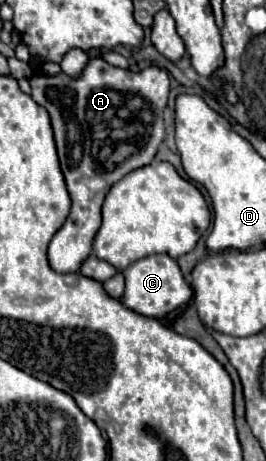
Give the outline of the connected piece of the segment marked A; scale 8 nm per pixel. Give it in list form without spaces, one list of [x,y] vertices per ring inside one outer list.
[[[91,58],[85,64],[79,78],[69,78],[65,72],[59,72],[59,74],[41,74],[39,72],[29,78],[29,84],[31,84],[33,100],[49,112],[51,126],[55,132],[61,170],[63,170],[63,176],[67,182],[67,190],[71,194],[71,202],[73,202],[69,218],[55,232],[55,236],[49,244],[49,264],[57,272],[77,272],[81,262],[91,252],[93,236],[97,234],[97,230],[101,226],[101,206],[103,206],[103,200],[105,200],[111,184],[117,182],[119,178],[123,178],[125,174],[129,174],[131,170],[147,166],[155,158],[157,148],[165,138],[163,110],[167,106],[171,80],[169,80],[167,70],[163,70],[159,66],[149,66],[141,72],[131,72],[131,70],[111,66],[101,58]]]

